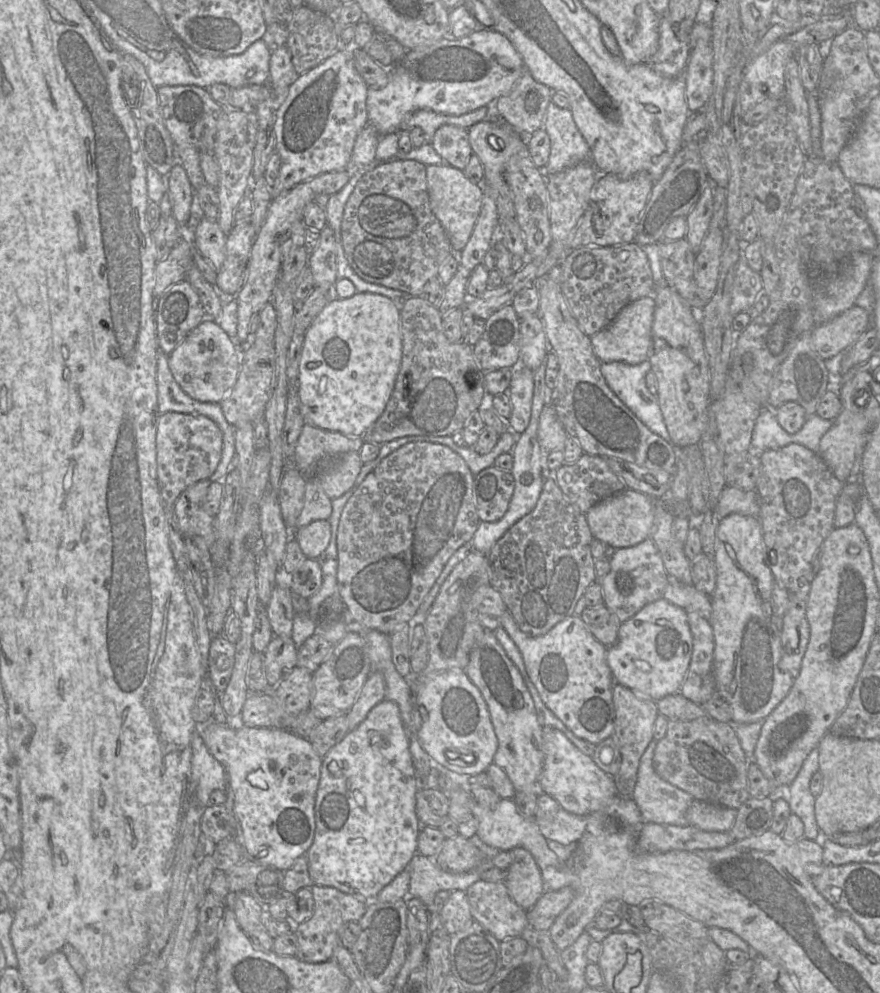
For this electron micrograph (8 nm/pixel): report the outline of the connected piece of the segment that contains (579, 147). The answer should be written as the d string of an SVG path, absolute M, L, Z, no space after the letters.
M550 101L543 129L550 138L550 155L543 170L545 175L561 172L582 162L591 162L590 148L577 129L570 109L562 109Z

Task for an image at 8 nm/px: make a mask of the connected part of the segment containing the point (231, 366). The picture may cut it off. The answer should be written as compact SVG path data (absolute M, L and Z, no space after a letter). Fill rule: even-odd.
M214 320L204 321L168 355L168 365L178 385L192 399L220 403L237 381L242 354L241 344L236 344Z

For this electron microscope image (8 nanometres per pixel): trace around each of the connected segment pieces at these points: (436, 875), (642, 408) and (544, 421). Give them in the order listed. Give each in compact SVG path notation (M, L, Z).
M476 834L469 840L484 854L482 862L474 869L464 873L451 873L443 870L435 858L415 853L405 869L410 872L409 892L405 900L408 902L417 897L427 906L429 912L437 912L435 896L443 890L454 891L467 889L481 880L481 874L494 867L493 859L501 851L485 844Z
M646 360L636 365L619 361L609 363L601 362L600 370L609 388L624 405L627 406L649 430L662 437L665 441L671 442L657 396L652 395L646 387L645 377L647 373L651 371L650 362Z
M545 404L541 411L537 438L544 452L564 451L568 435L560 423L552 404Z

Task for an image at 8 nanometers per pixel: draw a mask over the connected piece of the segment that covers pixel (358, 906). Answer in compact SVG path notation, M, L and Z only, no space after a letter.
M313 885L311 891L314 897L313 916L294 926L298 940L296 957L308 963L321 963L333 958L335 947L342 943L339 930L349 921L359 921L366 912L367 902L334 887Z

